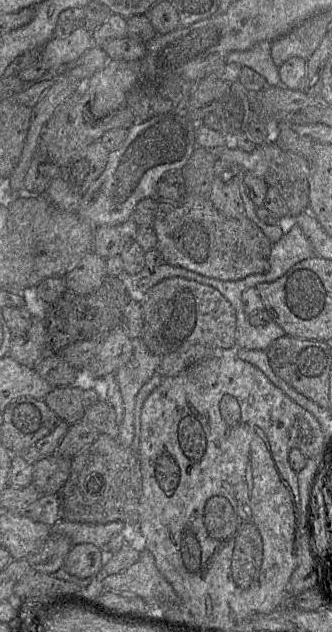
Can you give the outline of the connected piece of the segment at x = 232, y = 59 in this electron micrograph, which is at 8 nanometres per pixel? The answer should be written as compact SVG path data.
M261 41L245 51L233 51L225 62L247 66L263 76L267 86L281 85L279 69L271 57L271 41Z

